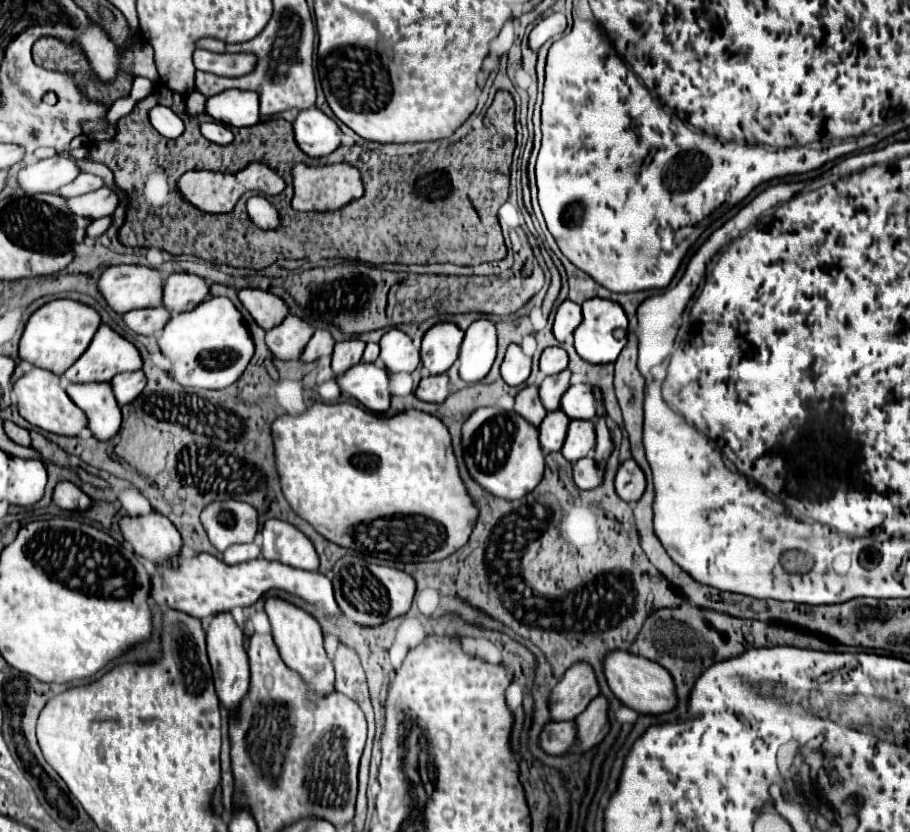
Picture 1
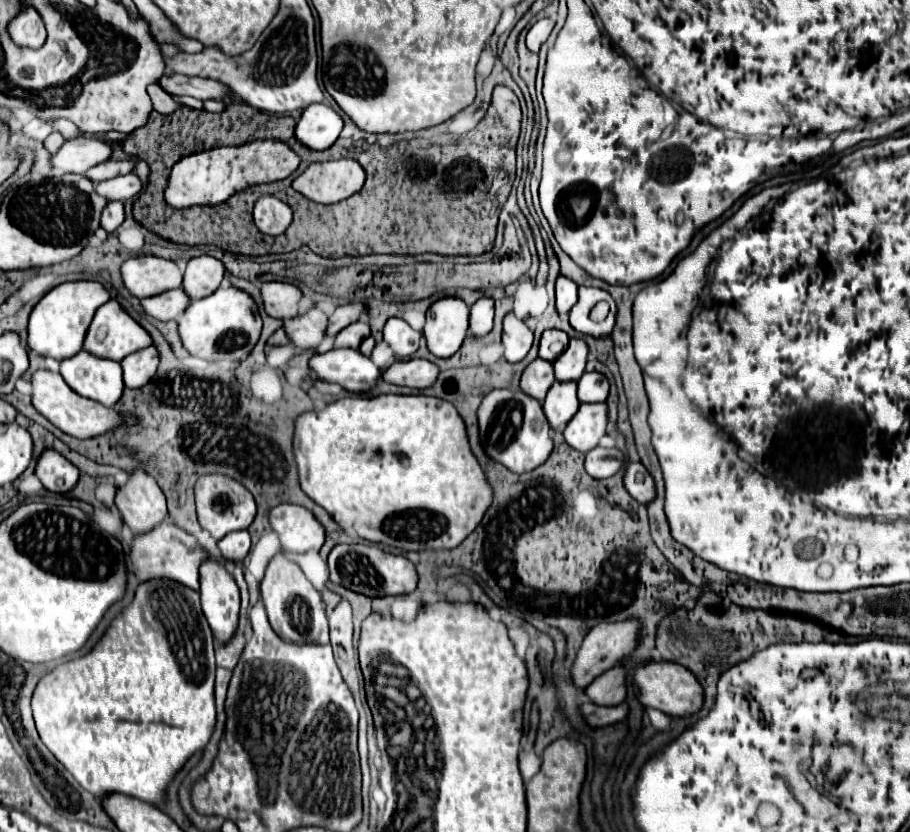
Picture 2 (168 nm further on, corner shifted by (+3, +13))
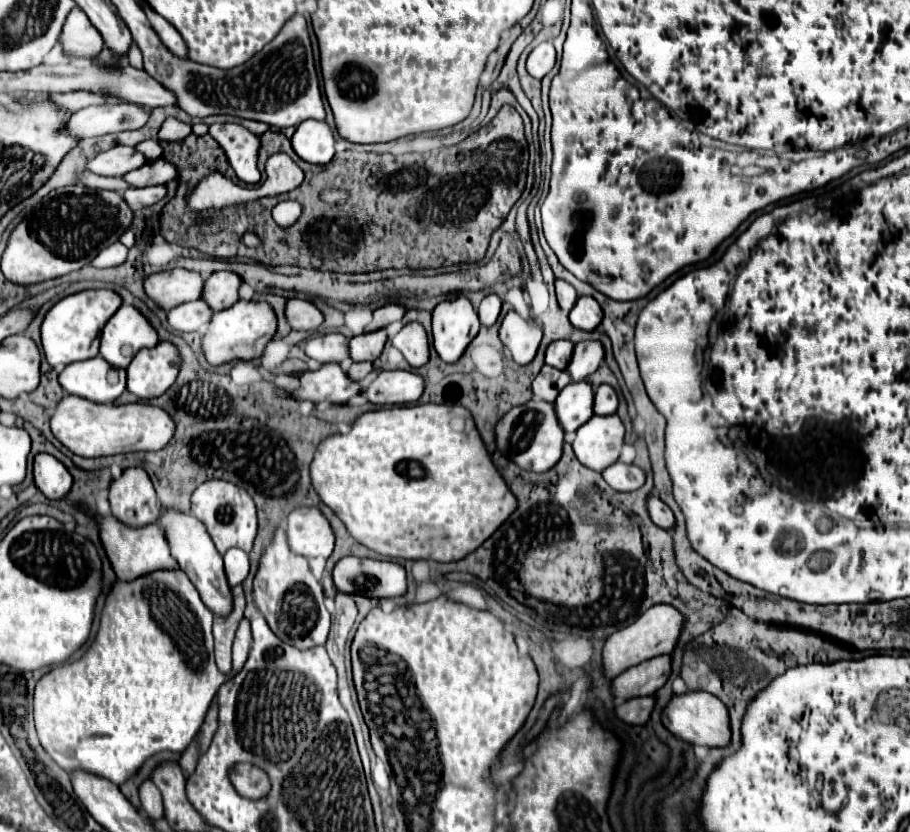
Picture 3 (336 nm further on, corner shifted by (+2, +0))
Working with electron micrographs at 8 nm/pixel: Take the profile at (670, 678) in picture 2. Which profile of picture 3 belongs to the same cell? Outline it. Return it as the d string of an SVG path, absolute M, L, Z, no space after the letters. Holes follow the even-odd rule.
M697 690L697 692L685 692L685 694L673 694L669 700L669 706L665 706L661 714L663 726L675 734L677 738L699 744L699 746L727 746L729 744L729 714L725 710L725 704L715 698L709 692Z

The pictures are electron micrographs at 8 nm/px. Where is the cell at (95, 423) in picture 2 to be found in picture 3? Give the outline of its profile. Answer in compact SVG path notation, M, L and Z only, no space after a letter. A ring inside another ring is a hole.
M63 396L51 414L53 436L77 456L97 458L121 452L161 450L173 436L173 420L165 410L155 410L147 404L97 406L85 398Z

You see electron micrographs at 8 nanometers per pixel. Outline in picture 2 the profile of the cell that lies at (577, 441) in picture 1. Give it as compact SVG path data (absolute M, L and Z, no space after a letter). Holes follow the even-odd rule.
M582 403L574 419L570 419L564 437L574 449L588 453L588 449L598 447L600 439L606 435L608 425L608 405L606 403Z

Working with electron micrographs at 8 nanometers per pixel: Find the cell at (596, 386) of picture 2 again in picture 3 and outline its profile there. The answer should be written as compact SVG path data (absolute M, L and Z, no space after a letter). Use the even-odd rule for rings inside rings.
M603 384L595 390L595 404L593 404L593 410L595 414L601 414L601 416L607 416L607 414L615 414L617 412L617 394L611 386Z

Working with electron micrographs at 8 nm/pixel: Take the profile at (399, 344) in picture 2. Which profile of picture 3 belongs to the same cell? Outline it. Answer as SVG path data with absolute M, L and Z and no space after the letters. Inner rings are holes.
M413 322L407 324L401 332L397 332L391 338L391 344L405 356L405 360L413 366L419 368L429 360L429 346L427 346L427 334L421 324Z

